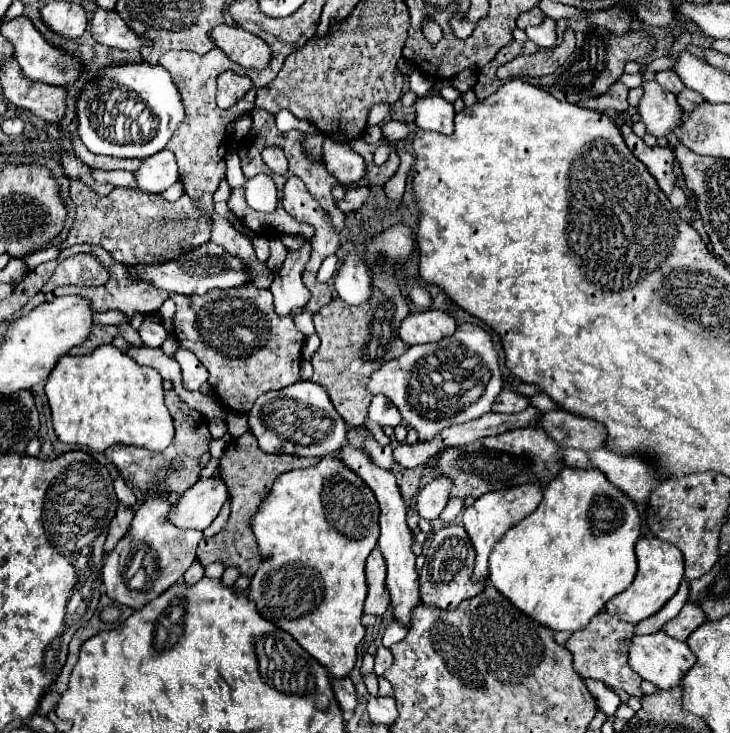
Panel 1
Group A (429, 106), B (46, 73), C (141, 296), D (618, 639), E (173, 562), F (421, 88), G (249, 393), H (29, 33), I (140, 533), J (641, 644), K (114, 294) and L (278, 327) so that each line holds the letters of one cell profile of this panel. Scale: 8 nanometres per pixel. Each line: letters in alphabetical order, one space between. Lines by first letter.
A
B H
C K
D
E I
F
G L
J

